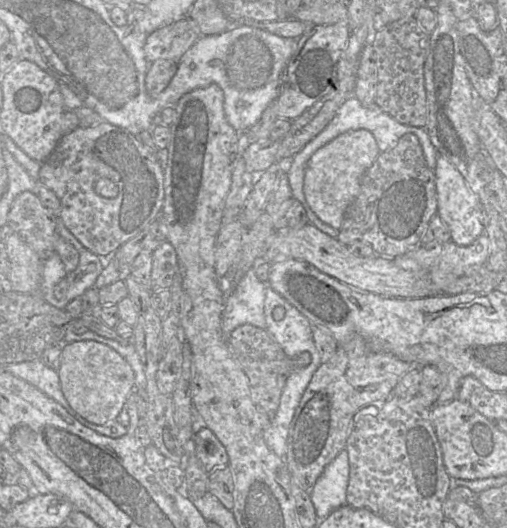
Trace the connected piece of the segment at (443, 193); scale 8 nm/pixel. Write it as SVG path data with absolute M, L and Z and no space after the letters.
M438 154L434 169L437 191L437 214L448 227L451 240L459 246L472 244L485 232L484 209L476 194L468 186L462 174L444 156Z

